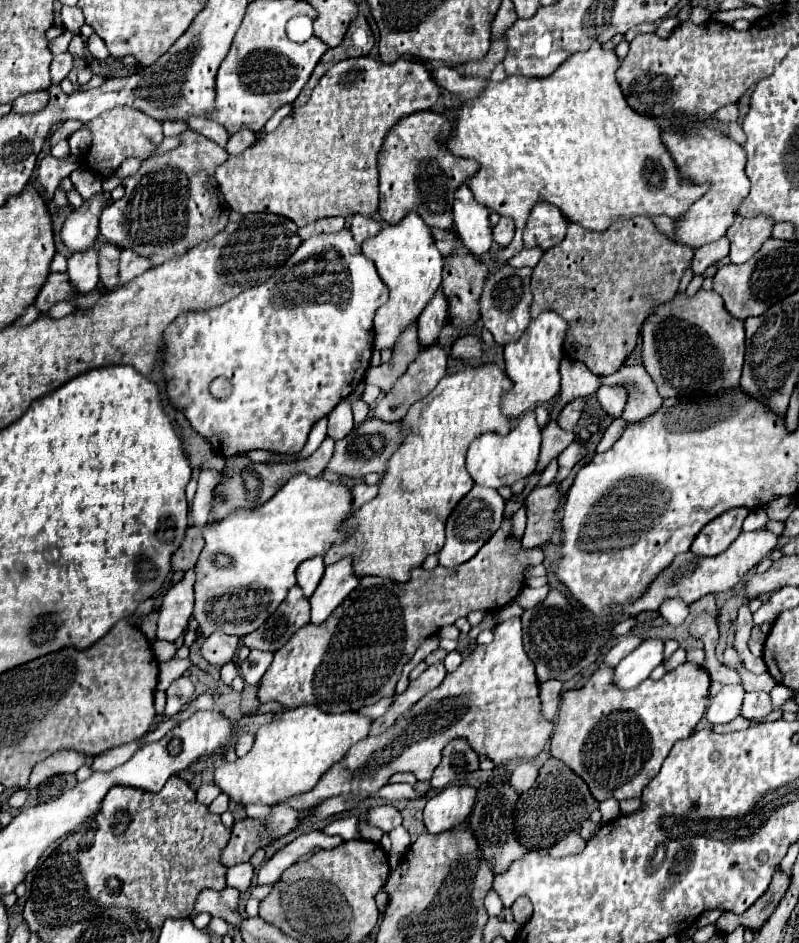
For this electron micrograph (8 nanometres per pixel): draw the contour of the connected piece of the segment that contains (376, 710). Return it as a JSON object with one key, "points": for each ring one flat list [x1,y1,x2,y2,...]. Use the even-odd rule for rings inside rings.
{"points":[[390,696,390,698,382,698,382,700,378,700,378,702,372,704,372,706,364,706,364,708,360,708,358,712,374,720,374,718,382,716,382,714,388,710,388,706,392,706,392,700,394,700,394,696]]}

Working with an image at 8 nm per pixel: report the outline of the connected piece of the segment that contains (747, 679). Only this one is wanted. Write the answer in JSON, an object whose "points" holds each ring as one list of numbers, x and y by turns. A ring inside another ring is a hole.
{"points":[[740,661,740,668,732,668,740,674,742,686,746,692,766,692,770,693,776,686,776,681,768,672,760,675,750,674]]}

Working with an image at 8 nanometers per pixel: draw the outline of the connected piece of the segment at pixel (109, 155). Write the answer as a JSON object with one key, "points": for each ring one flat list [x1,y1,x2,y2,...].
{"points":[[114,108,108,110,100,116,96,116,92,122,88,122,88,128,92,130,92,146,88,148,88,152,80,158,80,162,94,170,100,178,108,178,116,172,116,168,128,160,128,158,150,158,154,154,154,150,160,146,160,142,164,140,162,134,162,124,154,118,150,118,144,112,132,110,132,108]]}

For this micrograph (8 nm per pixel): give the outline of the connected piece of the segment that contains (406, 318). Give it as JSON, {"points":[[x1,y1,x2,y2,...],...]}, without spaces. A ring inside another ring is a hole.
{"points":[[408,214,400,224,386,224,378,236,368,238,362,244,362,254,374,262,380,278,390,290,390,300,374,316,376,350,394,350,400,334,416,322,420,312,432,300,442,280,444,256,438,252,430,228,418,214]]}

